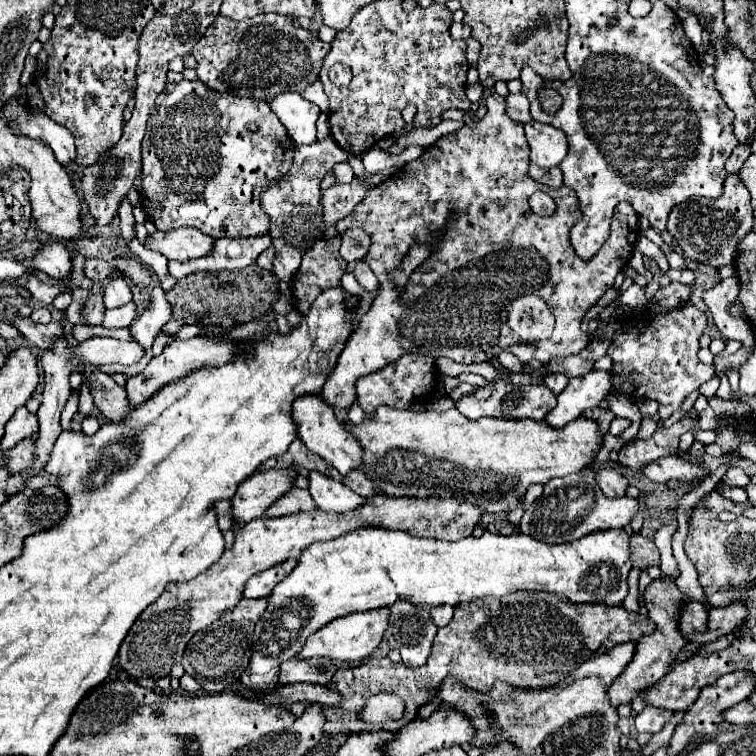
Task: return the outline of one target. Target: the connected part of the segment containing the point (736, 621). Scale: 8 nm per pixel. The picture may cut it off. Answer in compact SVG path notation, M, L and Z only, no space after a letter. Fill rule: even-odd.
M736 600L728 606L718 606L708 612L708 632L700 636L688 636L690 642L706 644L708 640L716 640L716 636L724 636L728 632L734 632L734 628L740 628L748 620L748 606L742 600Z

